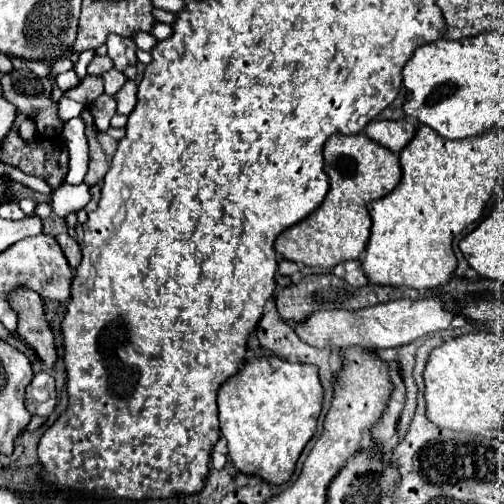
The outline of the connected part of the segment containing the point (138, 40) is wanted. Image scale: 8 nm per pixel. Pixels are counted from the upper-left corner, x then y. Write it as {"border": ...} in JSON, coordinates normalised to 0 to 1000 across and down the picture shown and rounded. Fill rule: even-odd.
{"border":[[[266,62],[262,81],[270,85],[270,93],[278,93],[286,101],[298,101],[310,89],[310,77],[298,65],[286,65],[286,62]]]}

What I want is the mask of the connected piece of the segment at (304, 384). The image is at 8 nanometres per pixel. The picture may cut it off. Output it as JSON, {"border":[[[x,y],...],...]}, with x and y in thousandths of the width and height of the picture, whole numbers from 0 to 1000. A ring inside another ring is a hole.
{"border":[[[548,704],[488,716],[480,736],[460,744],[433,776],[437,855],[452,875],[456,915],[468,923],[468,931],[476,931],[488,942],[512,942],[544,962],[567,958],[583,938],[599,891],[627,859],[639,796],[643,796],[643,768],[627,724],[575,720]]]}

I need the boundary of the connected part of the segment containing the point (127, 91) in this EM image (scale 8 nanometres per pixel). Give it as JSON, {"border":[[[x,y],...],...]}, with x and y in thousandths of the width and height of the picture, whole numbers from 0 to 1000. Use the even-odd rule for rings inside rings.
{"border":[[[254,157],[250,169],[242,169],[242,177],[226,188],[226,196],[234,204],[234,224],[258,228],[258,220],[270,208],[270,165],[262,157]]]}

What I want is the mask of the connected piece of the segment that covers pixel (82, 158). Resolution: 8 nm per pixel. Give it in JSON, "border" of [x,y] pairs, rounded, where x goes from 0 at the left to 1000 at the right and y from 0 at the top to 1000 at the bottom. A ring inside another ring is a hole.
{"border":[[[147,232],[131,244],[123,272],[135,292],[139,323],[135,323],[135,347],[131,359],[143,367],[155,367],[167,359],[175,343],[179,304],[175,304],[175,272],[171,272],[171,240],[163,232]]]}

